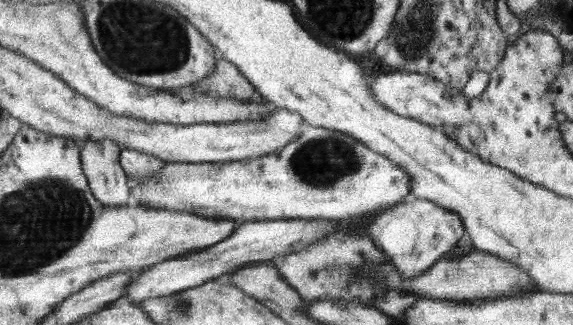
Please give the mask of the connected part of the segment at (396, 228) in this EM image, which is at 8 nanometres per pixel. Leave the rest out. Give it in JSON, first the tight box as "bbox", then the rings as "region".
{"bbox":[364,194,466,279],"region":[[[414,194],[386,208],[378,216],[370,215],[364,226],[366,234],[386,254],[388,261],[399,269],[400,276],[406,279],[420,276],[431,265],[438,263],[457,247],[458,241],[466,232],[458,214]]]}

